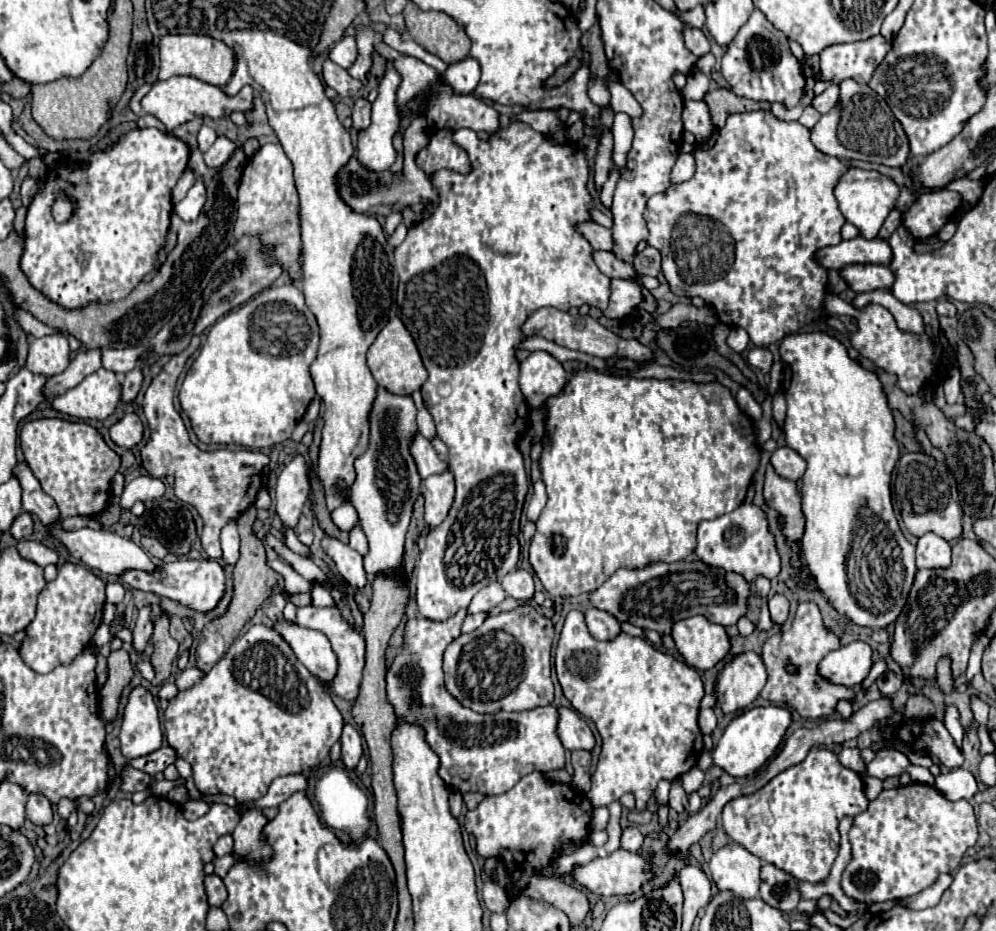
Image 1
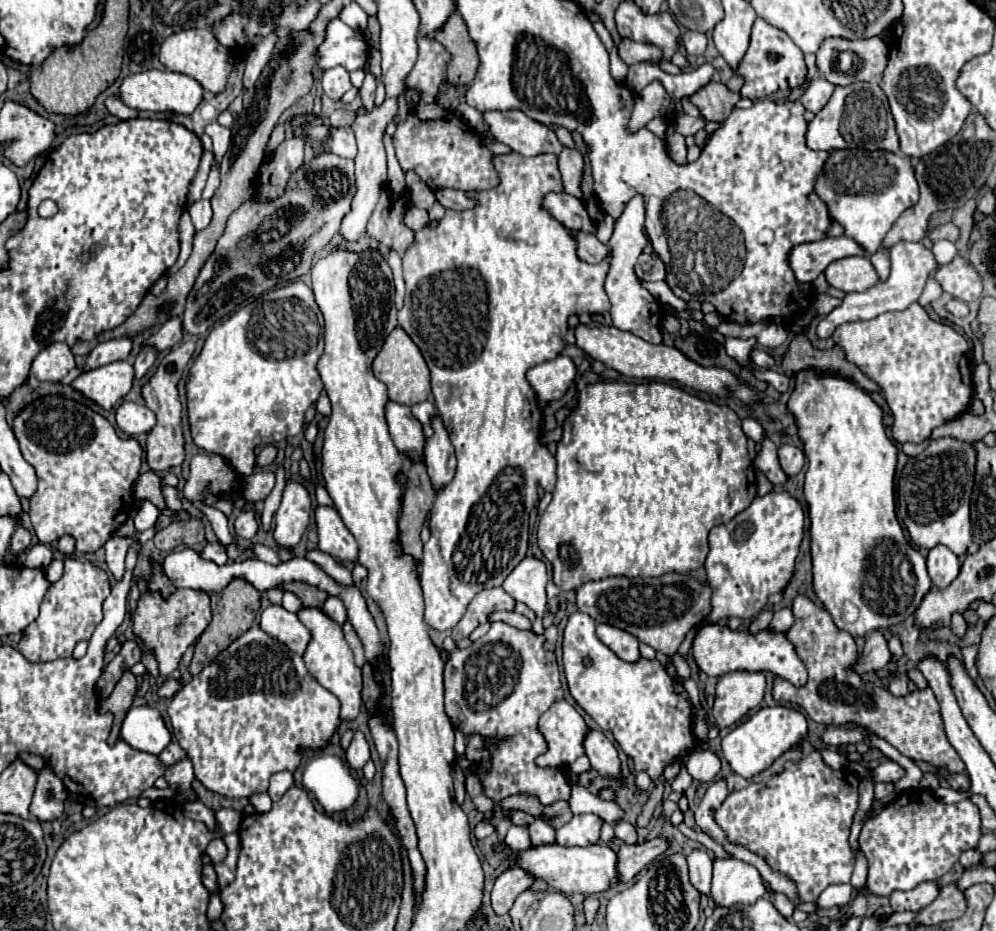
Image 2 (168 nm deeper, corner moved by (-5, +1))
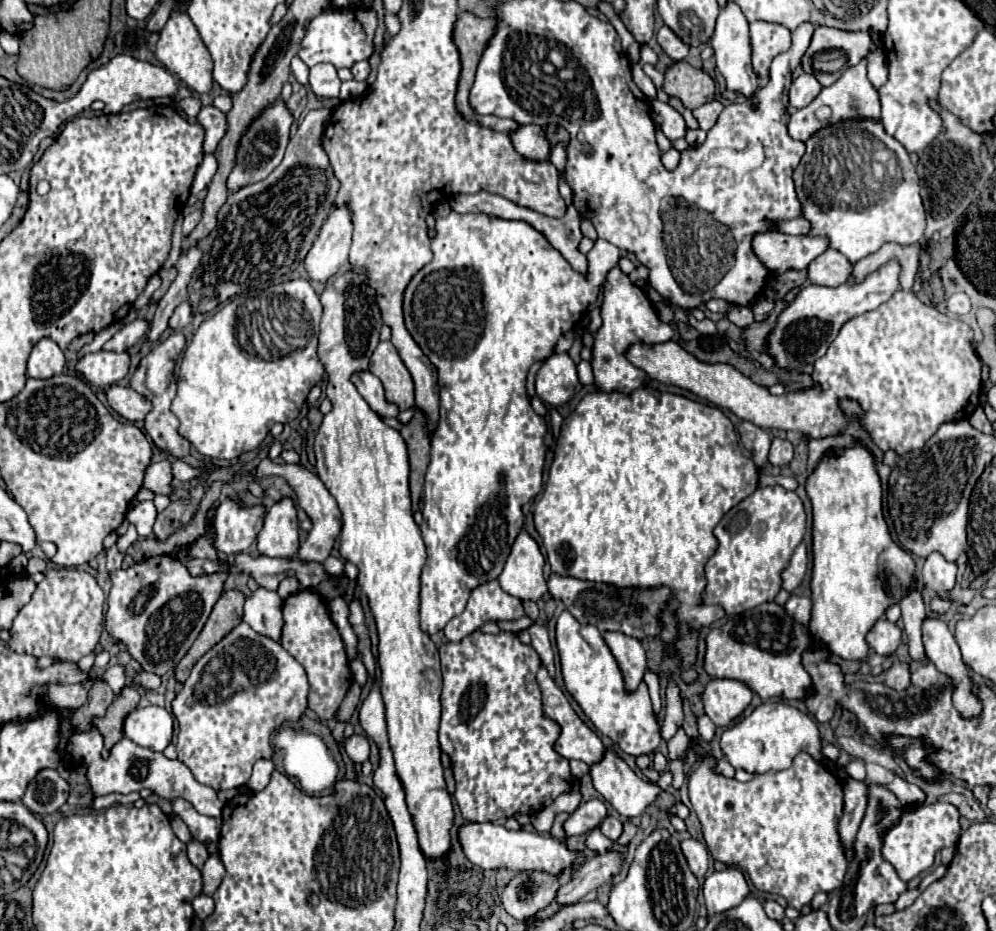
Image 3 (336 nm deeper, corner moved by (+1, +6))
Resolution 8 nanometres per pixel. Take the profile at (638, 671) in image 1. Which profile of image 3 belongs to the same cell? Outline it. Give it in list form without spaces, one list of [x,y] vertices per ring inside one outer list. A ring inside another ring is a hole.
[[[562,611],[556,623],[556,645],[562,663],[562,677],[568,693],[582,707],[592,725],[610,737],[624,753],[650,755],[660,745],[660,717],[654,715],[648,687],[642,681],[636,691],[626,691],[622,671],[594,625],[582,625],[568,611]]]

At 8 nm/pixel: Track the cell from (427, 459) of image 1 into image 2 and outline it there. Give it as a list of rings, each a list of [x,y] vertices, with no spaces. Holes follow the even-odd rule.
[[[388,400],[386,402],[386,422],[390,428],[390,436],[396,448],[410,458],[424,458],[424,434],[422,424],[412,416],[410,406]]]

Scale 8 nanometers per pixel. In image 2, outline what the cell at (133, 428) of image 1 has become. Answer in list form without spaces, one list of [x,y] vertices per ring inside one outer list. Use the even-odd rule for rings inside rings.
[[[124,400],[116,410],[116,422],[122,432],[126,432],[128,436],[136,436],[142,432],[150,432],[156,424],[156,416],[144,404]]]

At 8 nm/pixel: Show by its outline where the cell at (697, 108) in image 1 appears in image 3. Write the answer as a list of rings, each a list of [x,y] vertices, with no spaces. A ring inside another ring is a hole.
[[[652,101],[652,119],[656,115],[656,123],[662,127],[664,135],[670,139],[670,141],[676,141],[680,137],[686,135],[686,123],[684,123],[684,117],[672,109],[668,103],[662,103],[662,101]]]

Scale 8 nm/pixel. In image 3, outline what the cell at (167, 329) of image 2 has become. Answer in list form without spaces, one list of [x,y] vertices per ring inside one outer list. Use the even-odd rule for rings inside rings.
[[[184,301],[184,303],[178,305],[178,309],[172,313],[172,317],[170,317],[170,329],[174,329],[174,331],[182,331],[190,321],[192,321],[190,305]]]

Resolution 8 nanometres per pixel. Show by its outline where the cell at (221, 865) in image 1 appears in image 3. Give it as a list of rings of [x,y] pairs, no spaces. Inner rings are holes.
[[[210,855],[210,857],[208,857],[208,861],[206,861],[206,865],[204,865],[204,869],[202,869],[202,893],[212,897],[212,895],[214,895],[214,891],[218,889],[218,885],[222,883],[224,875],[226,875],[226,869],[224,869],[224,865],[222,865],[220,857],[218,857],[218,855]]]

